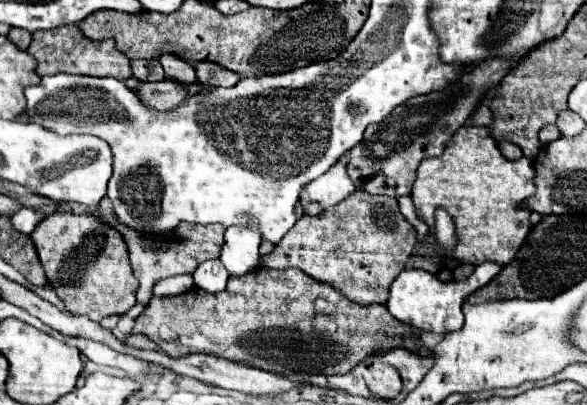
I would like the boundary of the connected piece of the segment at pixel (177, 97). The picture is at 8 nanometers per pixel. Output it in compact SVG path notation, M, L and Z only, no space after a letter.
M164 78L160 82L142 82L138 88L138 96L148 104L158 110L172 110L180 106L186 96L190 96L192 86Z

